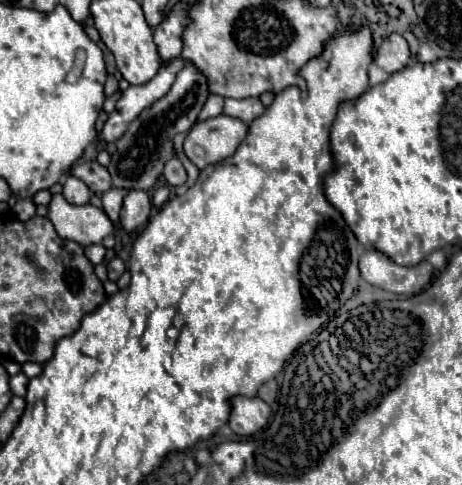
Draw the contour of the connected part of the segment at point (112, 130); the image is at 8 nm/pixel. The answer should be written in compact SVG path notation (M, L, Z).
M175 58L171 64L161 66L157 76L153 80L149 80L147 84L129 86L117 100L117 106L109 114L109 120L105 122L99 138L103 142L115 142L125 132L127 124L135 116L139 116L139 112L143 112L143 108L147 108L147 104L153 104L155 100L159 100L161 96L165 96L169 92L171 84L175 82L175 74L183 66L185 66L185 62L181 58Z

